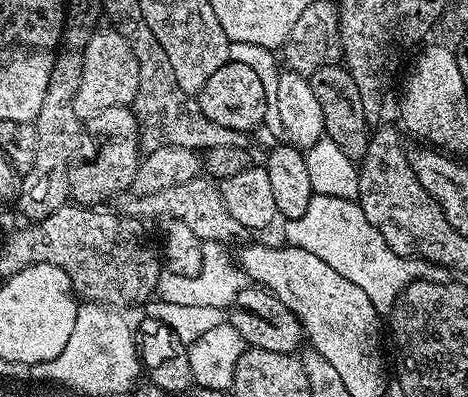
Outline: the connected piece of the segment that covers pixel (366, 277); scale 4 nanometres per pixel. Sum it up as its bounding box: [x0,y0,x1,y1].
[282,193,428,315]

